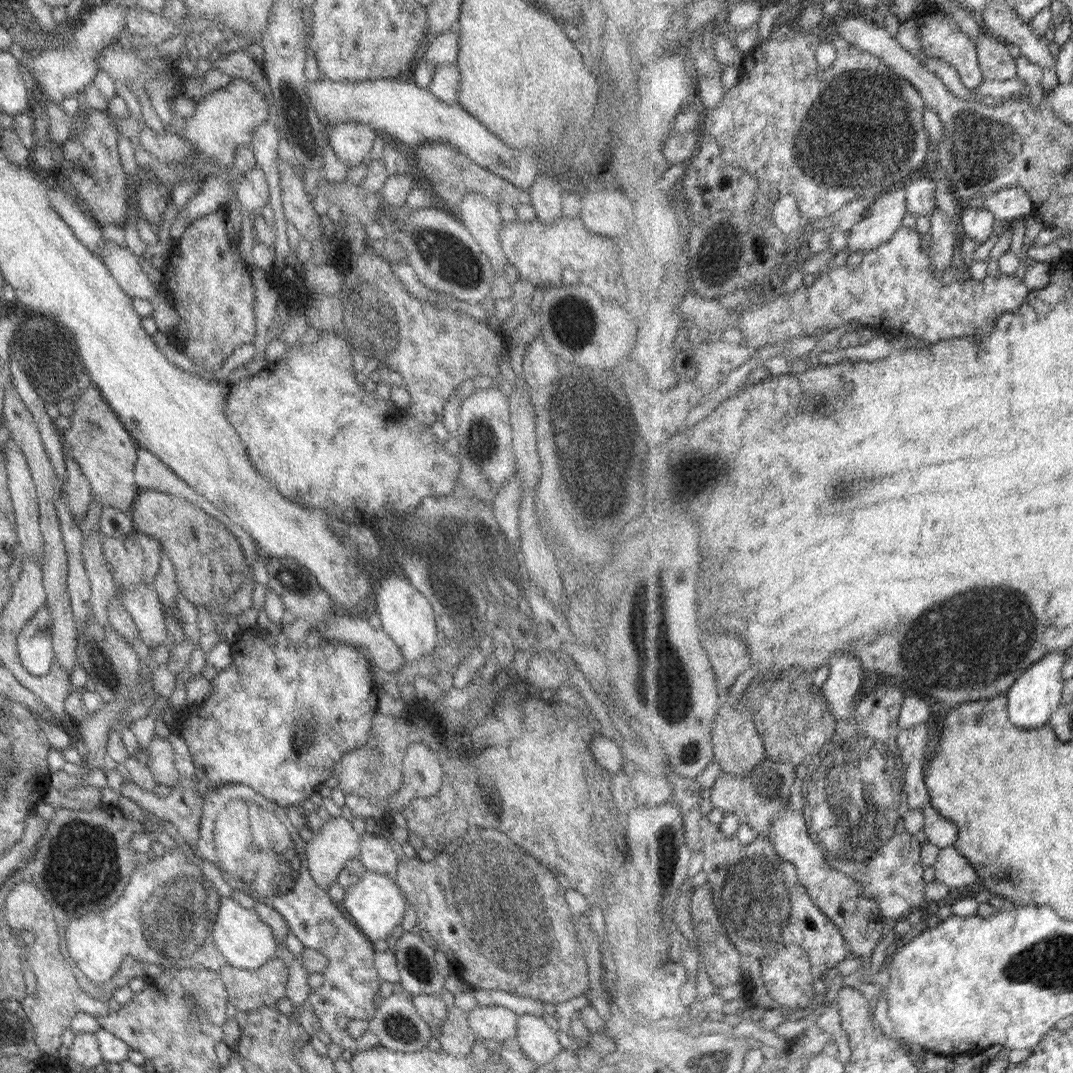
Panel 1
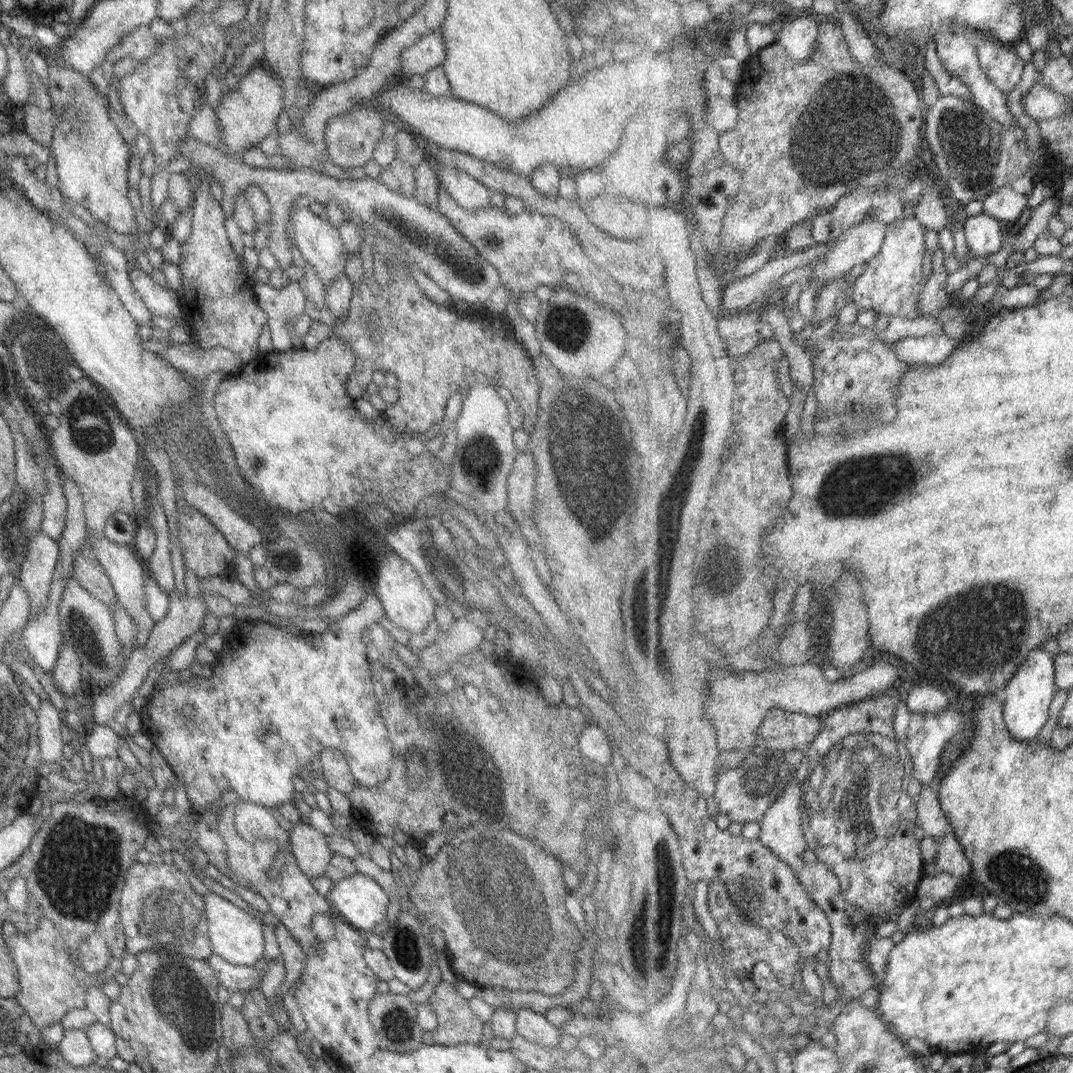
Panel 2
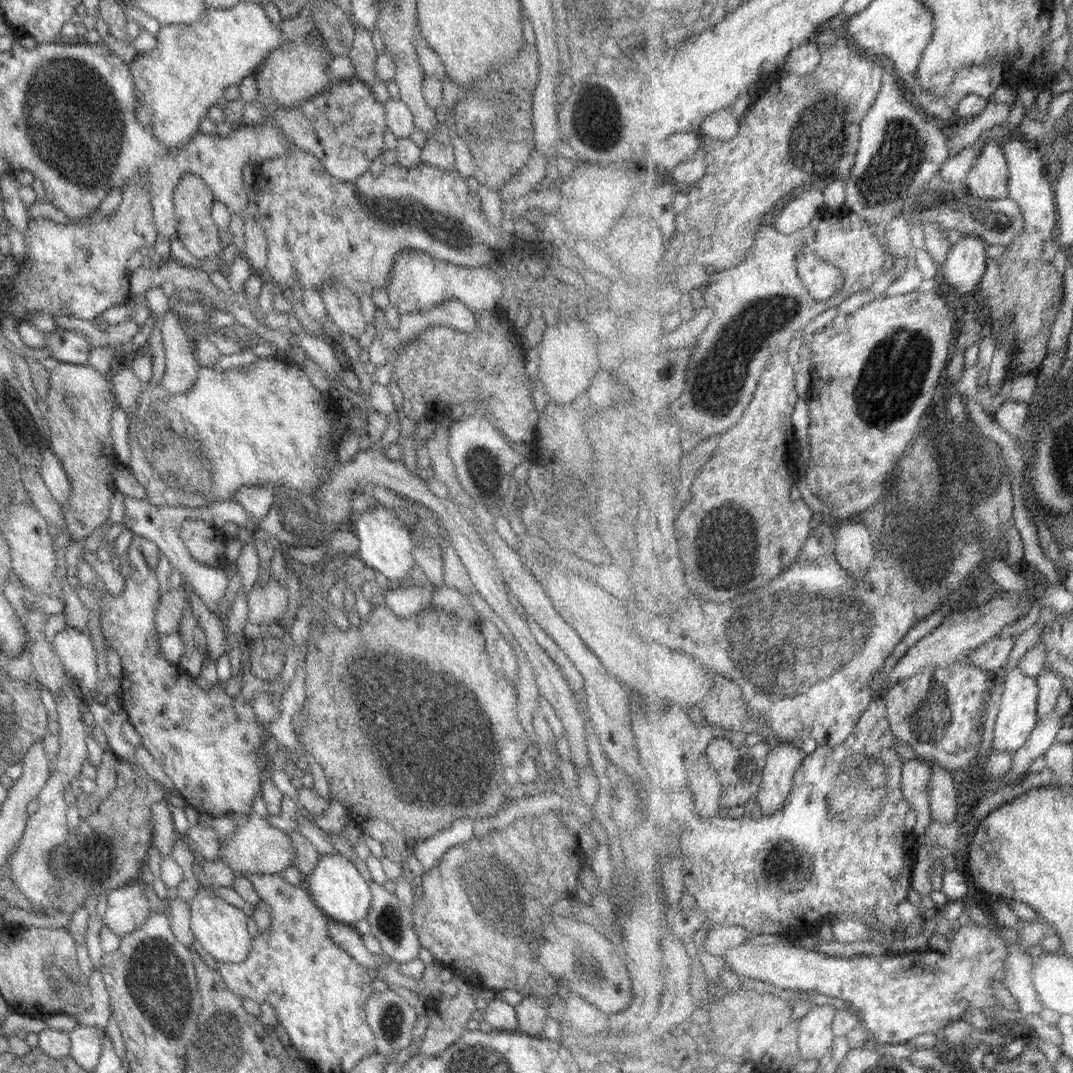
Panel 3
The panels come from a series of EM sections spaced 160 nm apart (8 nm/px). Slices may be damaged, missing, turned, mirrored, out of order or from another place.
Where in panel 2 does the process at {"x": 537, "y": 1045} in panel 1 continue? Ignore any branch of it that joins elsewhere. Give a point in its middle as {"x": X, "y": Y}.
{"x": 534, "y": 1027}

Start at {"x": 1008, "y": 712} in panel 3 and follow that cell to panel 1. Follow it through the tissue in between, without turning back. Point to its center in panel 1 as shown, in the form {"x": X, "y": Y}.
{"x": 1038, "y": 695}

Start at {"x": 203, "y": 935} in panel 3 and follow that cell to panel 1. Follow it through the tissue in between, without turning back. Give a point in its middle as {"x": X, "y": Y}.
{"x": 246, "y": 943}

